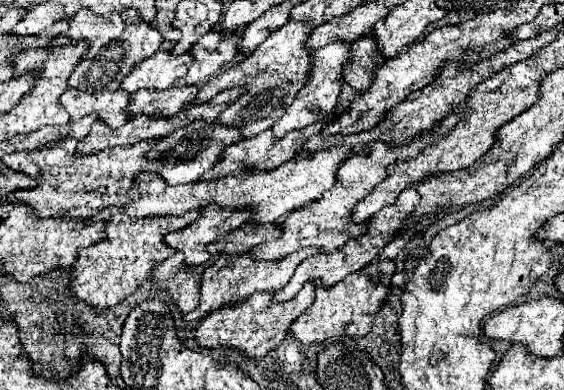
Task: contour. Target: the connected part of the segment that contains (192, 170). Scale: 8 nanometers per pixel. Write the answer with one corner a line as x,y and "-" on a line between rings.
194,121
188,127
176,129
174,133
170,133
162,141
158,141
158,145
154,145
154,149
150,149
150,153
146,153
146,159
158,161
158,177
162,177
162,181
166,181
166,185
194,183
202,173
210,171
218,163
224,147
234,145
238,139
240,139
240,133
234,127
212,125
206,121

